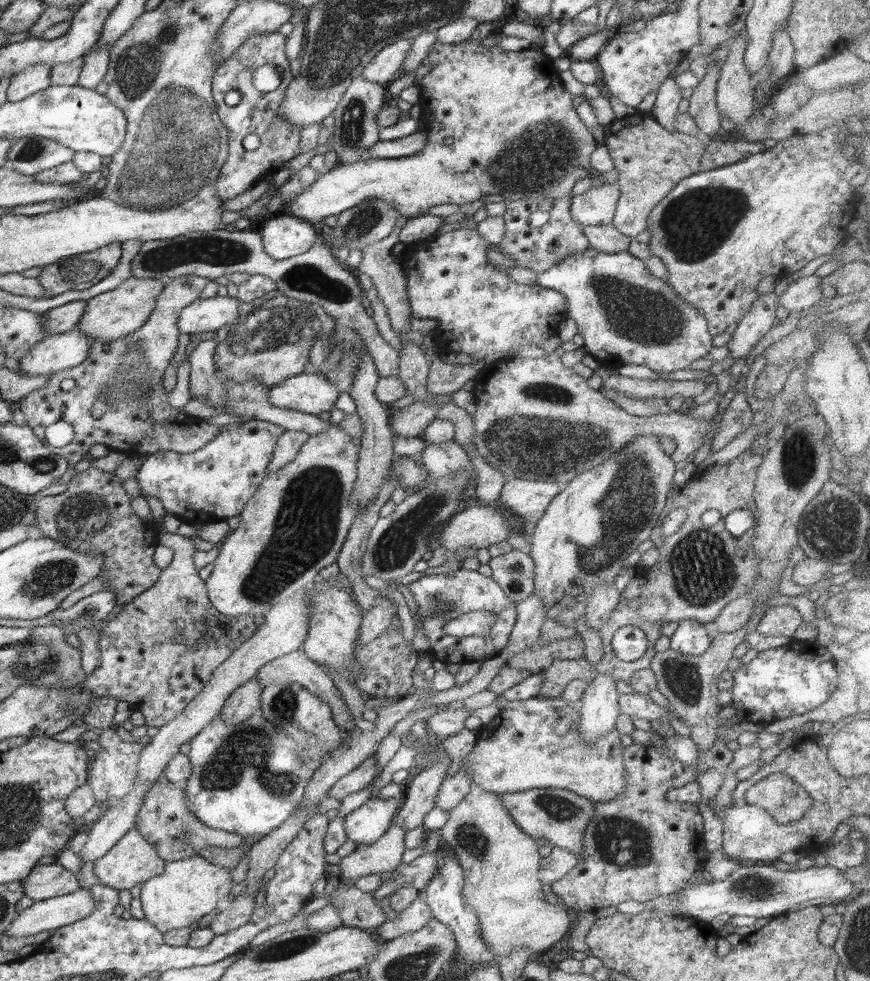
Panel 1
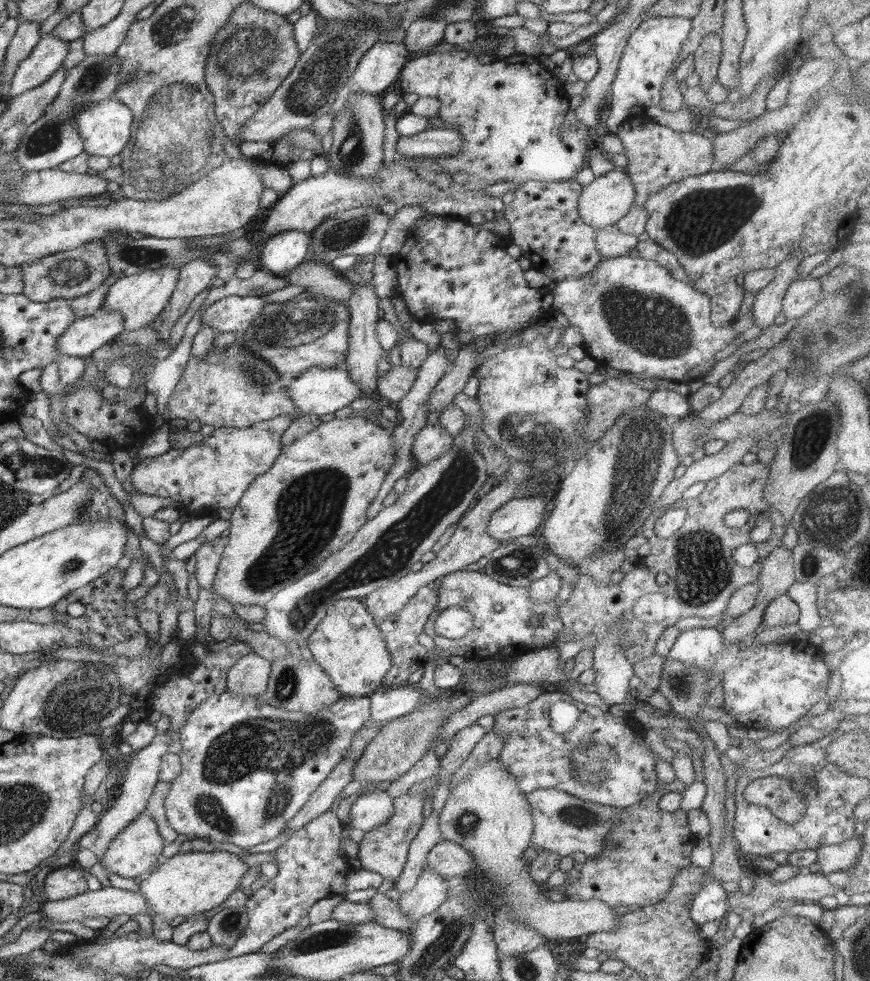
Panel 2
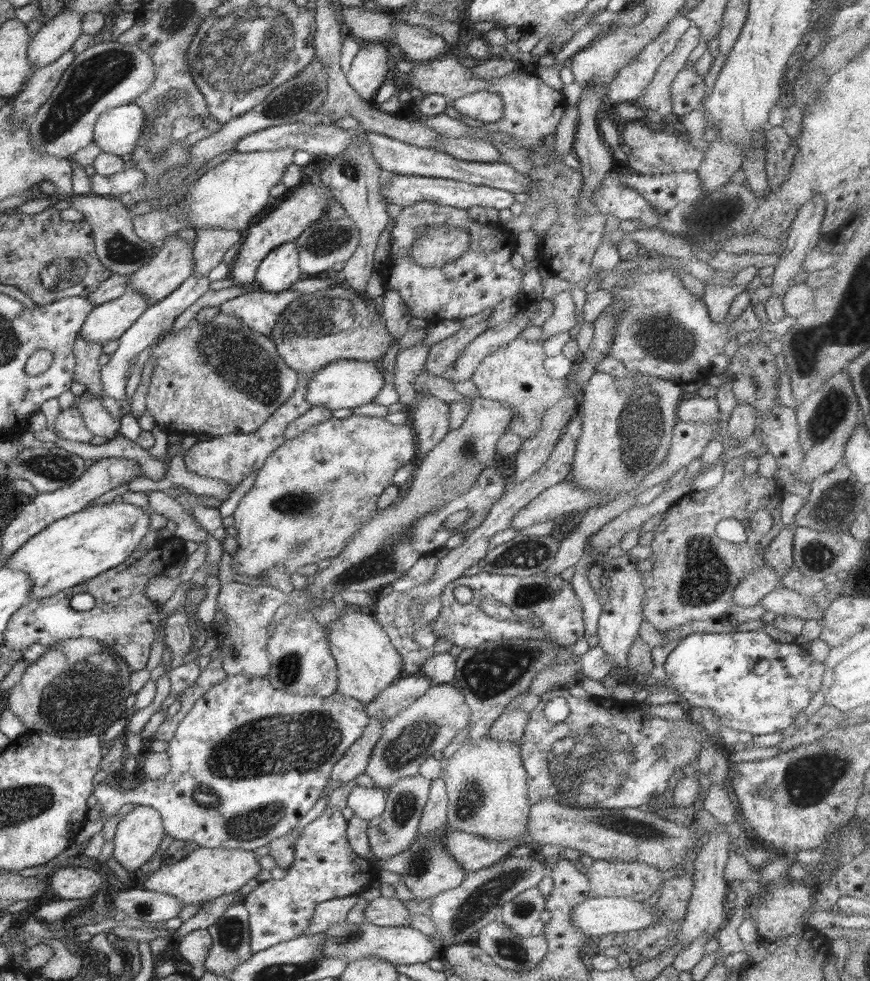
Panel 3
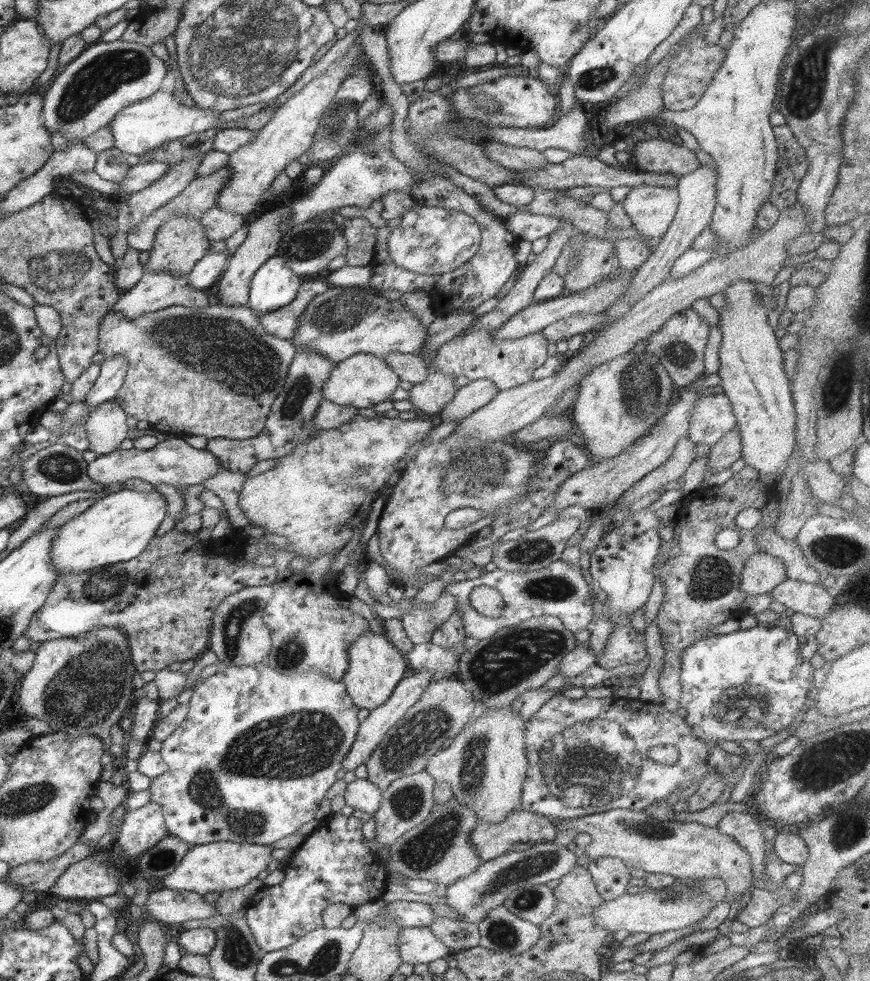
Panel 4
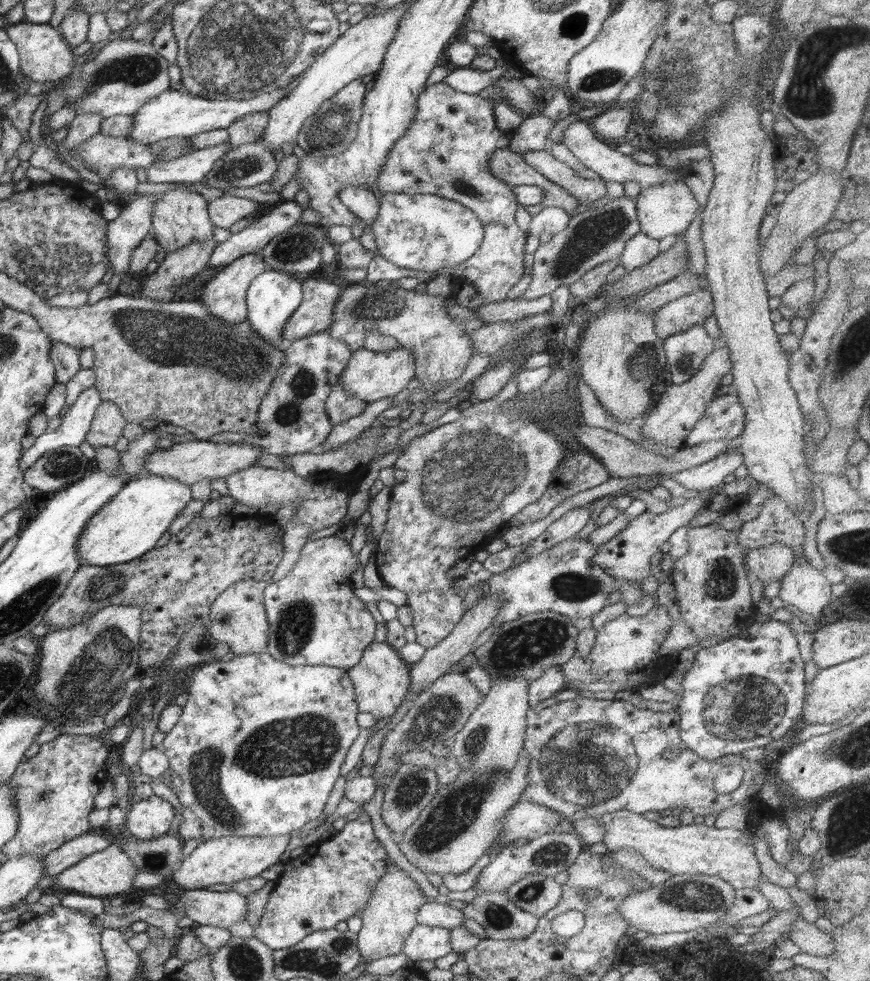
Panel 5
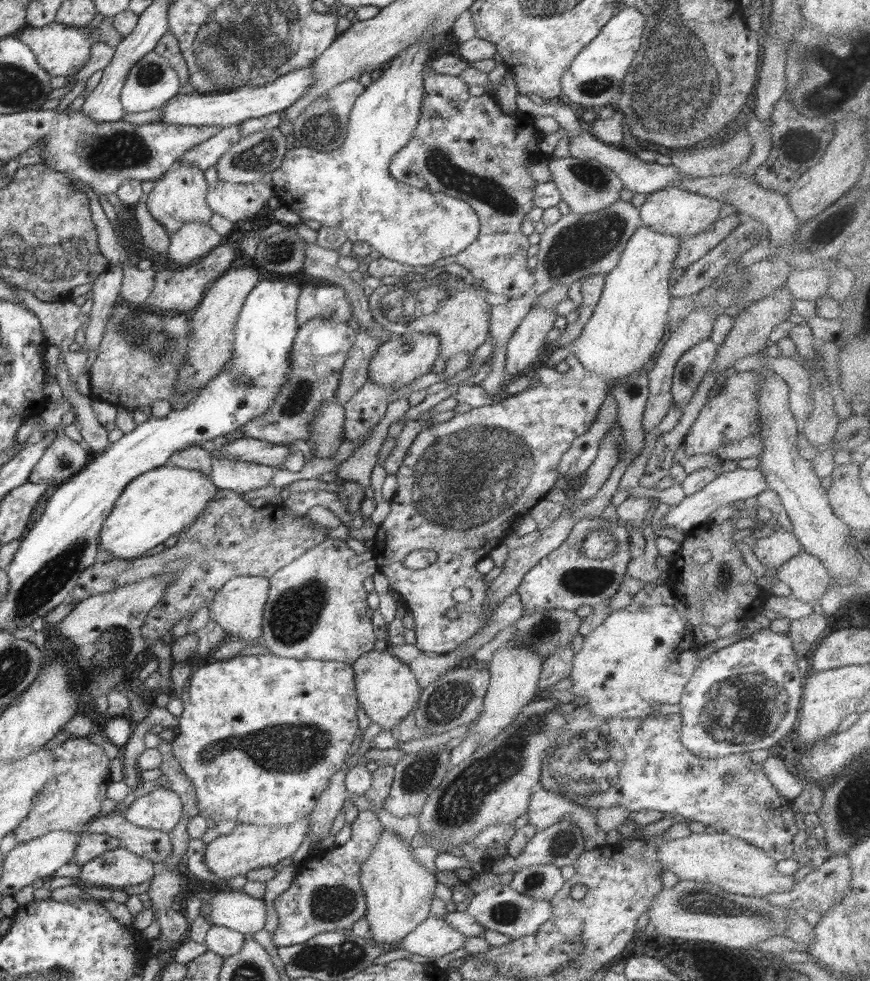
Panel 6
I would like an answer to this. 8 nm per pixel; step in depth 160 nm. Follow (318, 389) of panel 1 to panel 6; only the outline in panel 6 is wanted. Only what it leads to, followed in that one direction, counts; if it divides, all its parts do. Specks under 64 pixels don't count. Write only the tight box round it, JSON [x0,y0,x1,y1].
[368,332,439,388]

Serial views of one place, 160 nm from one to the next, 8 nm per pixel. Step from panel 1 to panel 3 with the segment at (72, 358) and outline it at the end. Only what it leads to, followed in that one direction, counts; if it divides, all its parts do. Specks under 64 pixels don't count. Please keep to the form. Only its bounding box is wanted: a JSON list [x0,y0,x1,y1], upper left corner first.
[79,290,149,345]

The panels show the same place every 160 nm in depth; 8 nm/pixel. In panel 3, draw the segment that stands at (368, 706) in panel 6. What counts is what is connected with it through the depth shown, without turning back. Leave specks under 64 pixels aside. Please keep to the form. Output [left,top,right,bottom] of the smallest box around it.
[326,608,402,706]

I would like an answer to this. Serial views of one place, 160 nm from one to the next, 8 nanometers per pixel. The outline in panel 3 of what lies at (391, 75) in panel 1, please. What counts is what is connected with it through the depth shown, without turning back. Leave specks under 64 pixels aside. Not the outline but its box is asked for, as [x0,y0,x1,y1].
[346,42,396,102]

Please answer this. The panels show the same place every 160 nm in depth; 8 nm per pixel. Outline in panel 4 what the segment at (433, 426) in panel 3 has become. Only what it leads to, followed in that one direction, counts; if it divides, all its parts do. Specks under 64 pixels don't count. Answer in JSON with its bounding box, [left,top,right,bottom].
[205,287,458,472]

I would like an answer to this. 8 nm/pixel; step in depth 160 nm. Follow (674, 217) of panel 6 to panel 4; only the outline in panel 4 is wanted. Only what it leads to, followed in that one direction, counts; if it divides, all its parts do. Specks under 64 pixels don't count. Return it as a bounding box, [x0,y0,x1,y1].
[620,186,679,240]

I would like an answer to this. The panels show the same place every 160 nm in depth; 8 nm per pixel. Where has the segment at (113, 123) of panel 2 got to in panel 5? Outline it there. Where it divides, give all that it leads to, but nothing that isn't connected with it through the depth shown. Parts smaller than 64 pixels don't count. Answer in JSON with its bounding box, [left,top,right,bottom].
[126,87,287,145]

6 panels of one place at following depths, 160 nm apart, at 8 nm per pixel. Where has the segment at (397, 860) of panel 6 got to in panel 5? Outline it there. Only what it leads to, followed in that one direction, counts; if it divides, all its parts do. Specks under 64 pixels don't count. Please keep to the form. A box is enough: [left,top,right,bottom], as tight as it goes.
[357,861,426,963]

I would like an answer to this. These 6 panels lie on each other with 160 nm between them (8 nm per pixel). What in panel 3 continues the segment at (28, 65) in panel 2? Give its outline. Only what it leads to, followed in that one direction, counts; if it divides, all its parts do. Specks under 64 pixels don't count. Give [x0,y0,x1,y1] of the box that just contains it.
[28,8,83,70]

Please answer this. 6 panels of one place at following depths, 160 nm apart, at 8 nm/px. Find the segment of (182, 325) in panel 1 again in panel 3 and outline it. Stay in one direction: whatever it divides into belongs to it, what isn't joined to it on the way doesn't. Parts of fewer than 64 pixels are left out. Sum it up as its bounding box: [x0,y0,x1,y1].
[219,289,300,336]

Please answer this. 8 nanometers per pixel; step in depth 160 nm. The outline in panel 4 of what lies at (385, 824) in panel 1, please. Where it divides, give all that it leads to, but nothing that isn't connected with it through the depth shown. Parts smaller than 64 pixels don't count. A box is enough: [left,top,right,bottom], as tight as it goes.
[342,778,383,814]

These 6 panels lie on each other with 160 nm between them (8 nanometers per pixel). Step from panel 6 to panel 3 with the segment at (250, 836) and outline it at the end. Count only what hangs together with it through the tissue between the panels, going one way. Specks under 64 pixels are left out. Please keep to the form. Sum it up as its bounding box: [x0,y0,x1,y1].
[144,847,262,905]

